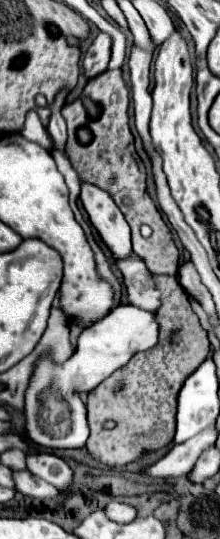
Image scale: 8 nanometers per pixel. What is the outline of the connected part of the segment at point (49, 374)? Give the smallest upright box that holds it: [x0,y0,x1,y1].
[26,304,158,449]

